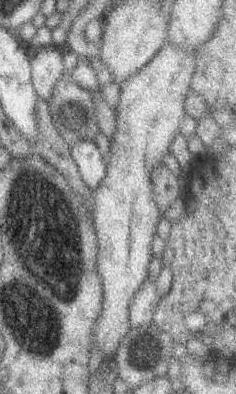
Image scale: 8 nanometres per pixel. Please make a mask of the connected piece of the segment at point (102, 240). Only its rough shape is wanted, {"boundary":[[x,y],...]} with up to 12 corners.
{"boundary":[[163,48],[120,85],[92,191],[112,364],[147,276],[151,169],[187,115],[193,54]]}

